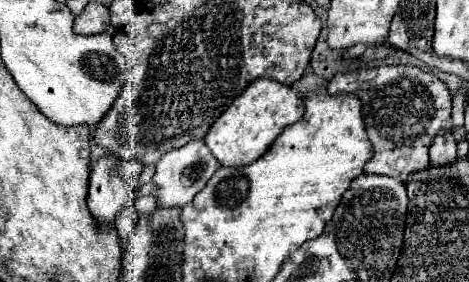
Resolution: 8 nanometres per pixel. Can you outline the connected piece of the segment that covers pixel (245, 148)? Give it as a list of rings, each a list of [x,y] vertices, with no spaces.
[[[260,77],[258,81],[252,81],[236,97],[236,101],[228,105],[226,113],[222,113],[222,117],[214,121],[204,141],[224,167],[244,167],[262,157],[266,149],[274,143],[274,139],[282,133],[282,129],[290,123],[296,123],[302,115],[304,103],[292,87],[268,77]]]

